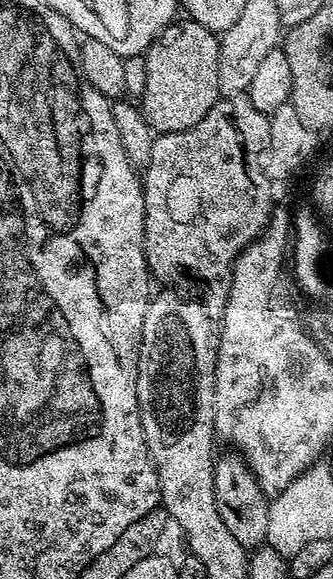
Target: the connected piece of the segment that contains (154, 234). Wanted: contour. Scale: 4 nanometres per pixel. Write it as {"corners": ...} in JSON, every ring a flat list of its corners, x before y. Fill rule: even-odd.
{"corners":[[240,94,219,97,200,124,155,137,150,159,144,167,142,195,146,213,146,263,157,281,159,278,162,282,186,282,191,278,214,294,229,291,234,261,270,225,270,215,276,206,270,191,272,179,264,165,269,145,269,117,252,108,252,100]]}

